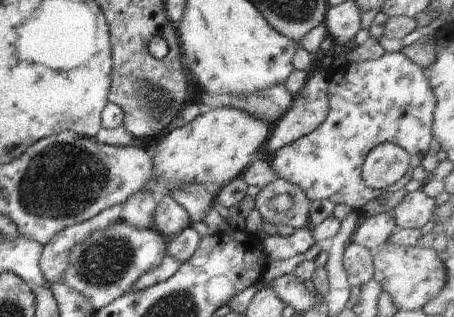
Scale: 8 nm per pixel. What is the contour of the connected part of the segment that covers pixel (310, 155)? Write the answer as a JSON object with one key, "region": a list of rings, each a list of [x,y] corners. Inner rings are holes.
{"region":[[[402,51],[384,53],[379,59],[359,63],[347,63],[343,69],[338,69],[327,79],[329,86],[329,109],[324,122],[298,140],[283,146],[273,152],[274,159],[271,167],[278,179],[284,179],[299,186],[311,200],[331,200],[334,204],[348,204],[357,212],[361,212],[364,205],[371,200],[381,197],[384,193],[391,193],[400,189],[412,179],[414,168],[421,164],[422,157],[428,151],[428,144],[432,142],[433,110],[436,108],[436,97],[427,81],[425,70],[408,60]],[[392,142],[401,146],[411,158],[410,167],[404,176],[385,189],[371,189],[361,177],[365,156],[378,144]]]}

